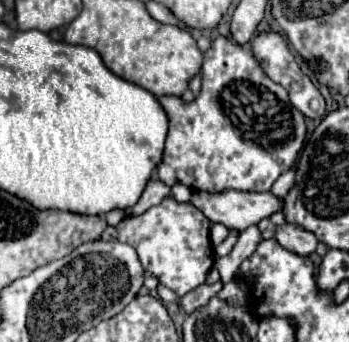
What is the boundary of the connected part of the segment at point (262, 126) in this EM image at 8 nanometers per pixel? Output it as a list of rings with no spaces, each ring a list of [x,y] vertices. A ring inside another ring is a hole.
[[[216,36],[212,40],[212,46],[210,50],[204,54],[204,64],[202,64],[202,90],[200,94],[192,100],[192,102],[184,102],[182,98],[178,96],[162,96],[160,98],[160,104],[166,108],[166,114],[170,116],[170,130],[168,130],[168,138],[166,138],[166,156],[162,160],[162,164],[158,166],[158,178],[168,184],[168,186],[174,186],[174,184],[184,184],[188,186],[190,190],[194,192],[226,192],[226,190],[240,190],[240,192],[268,192],[272,188],[272,184],[276,182],[276,178],[290,170],[298,158],[298,152],[300,148],[304,146],[304,140],[306,140],[306,118],[300,110],[296,110],[292,104],[290,104],[290,98],[288,98],[288,92],[284,86],[276,84],[274,80],[270,80],[266,76],[266,72],[262,70],[260,62],[254,58],[252,54],[252,48],[250,46],[240,46],[238,42],[234,42],[232,38],[224,38],[224,36]]]

